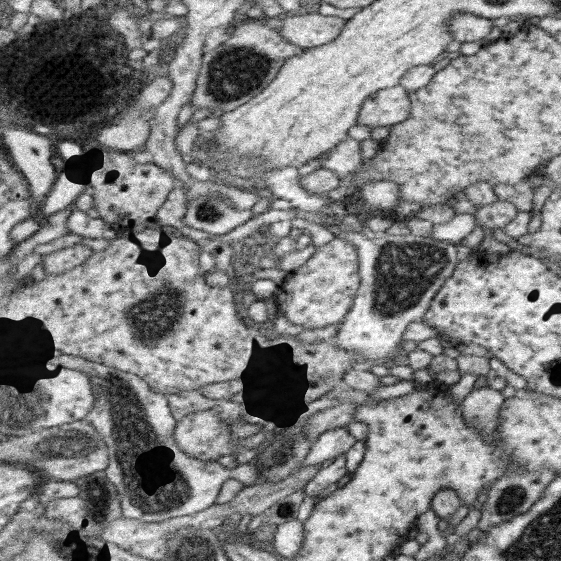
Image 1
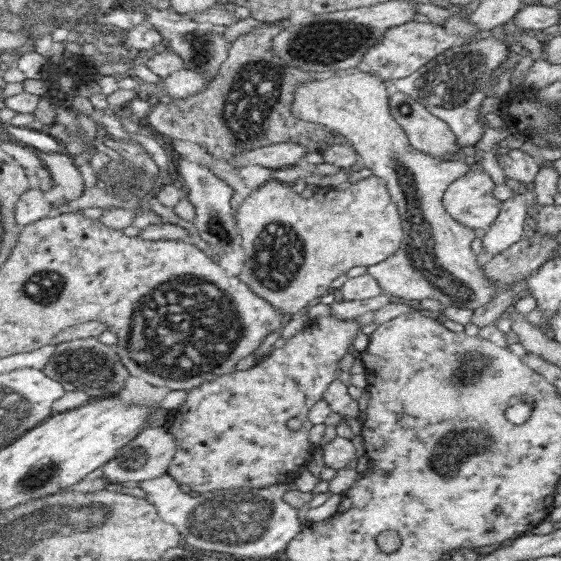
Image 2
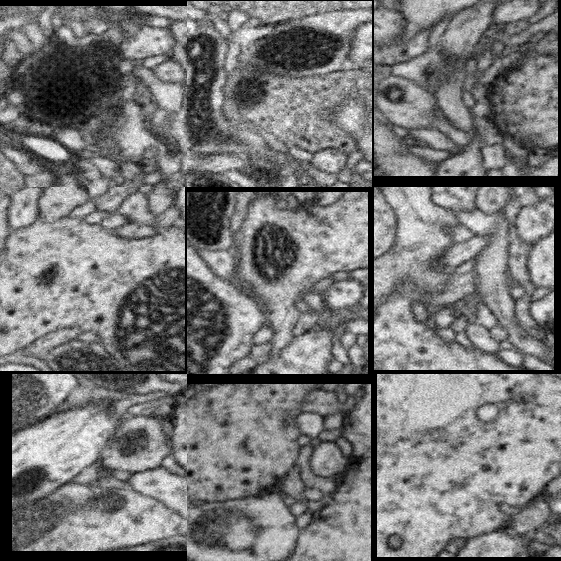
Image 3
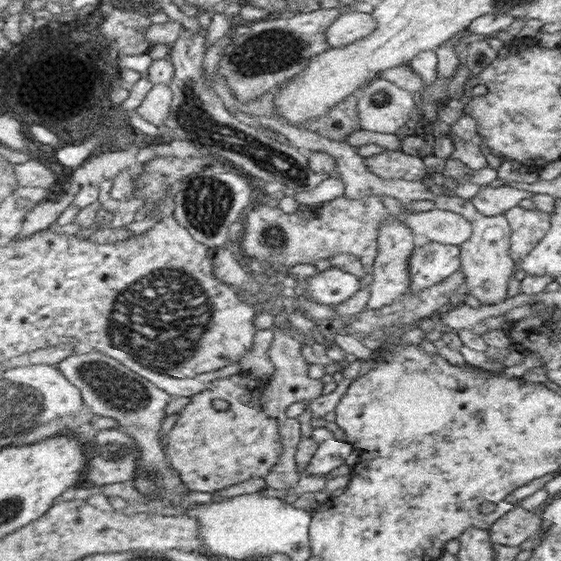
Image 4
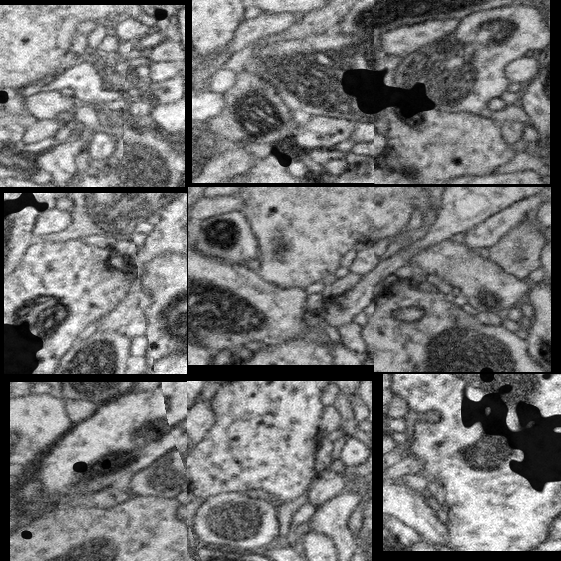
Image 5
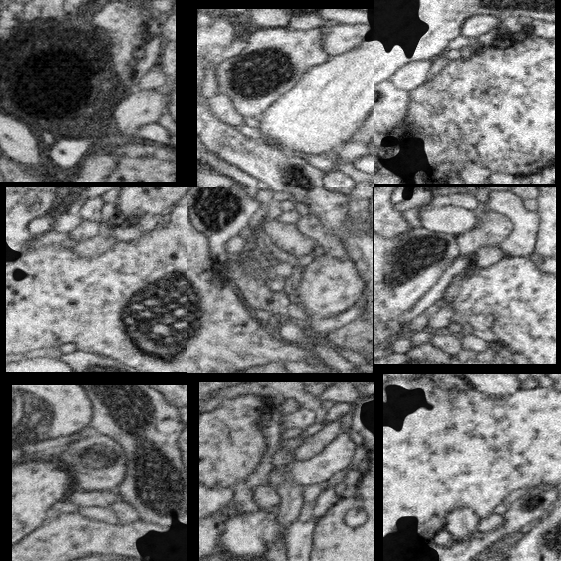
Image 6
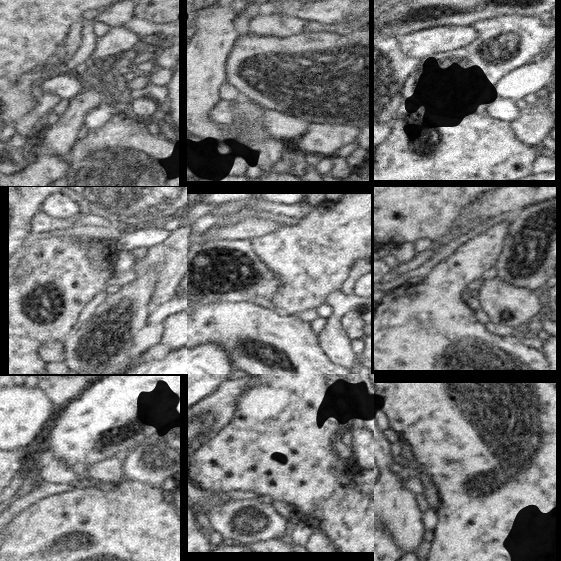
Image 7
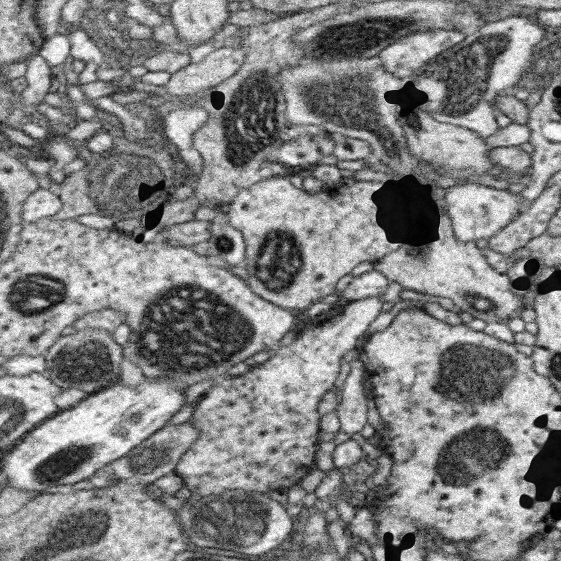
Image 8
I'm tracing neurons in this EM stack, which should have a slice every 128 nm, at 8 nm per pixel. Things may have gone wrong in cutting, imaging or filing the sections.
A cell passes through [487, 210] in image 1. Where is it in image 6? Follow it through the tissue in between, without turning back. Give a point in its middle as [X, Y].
[523, 241]

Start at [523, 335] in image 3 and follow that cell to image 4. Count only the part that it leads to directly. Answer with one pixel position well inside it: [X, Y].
[486, 258]

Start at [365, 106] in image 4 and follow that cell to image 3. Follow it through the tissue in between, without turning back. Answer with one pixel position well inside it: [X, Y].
[403, 102]

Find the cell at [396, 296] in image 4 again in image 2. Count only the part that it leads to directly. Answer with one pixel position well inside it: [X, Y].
[442, 455]

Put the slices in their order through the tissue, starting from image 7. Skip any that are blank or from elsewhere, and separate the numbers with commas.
7, 5, 8, 2, 3, 4, 6, 1

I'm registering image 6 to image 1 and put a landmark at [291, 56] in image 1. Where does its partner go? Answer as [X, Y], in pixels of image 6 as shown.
[300, 64]

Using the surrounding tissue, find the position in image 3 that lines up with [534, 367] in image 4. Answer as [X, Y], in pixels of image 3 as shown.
[534, 365]

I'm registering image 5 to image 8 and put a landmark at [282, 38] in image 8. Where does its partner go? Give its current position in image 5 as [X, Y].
[285, 23]

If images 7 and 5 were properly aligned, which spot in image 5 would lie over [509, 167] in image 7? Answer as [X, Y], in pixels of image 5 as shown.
[502, 161]

